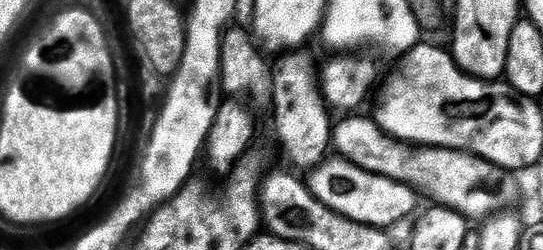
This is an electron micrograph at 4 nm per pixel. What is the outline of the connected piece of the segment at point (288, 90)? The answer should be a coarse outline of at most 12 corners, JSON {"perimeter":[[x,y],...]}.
{"perimeter":[[304,50],[270,68],[276,136],[290,163],[329,155],[318,68]]}

